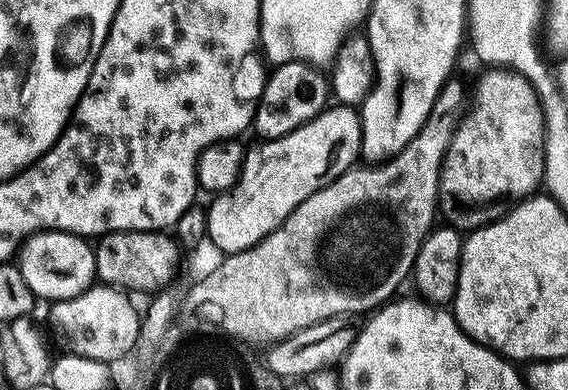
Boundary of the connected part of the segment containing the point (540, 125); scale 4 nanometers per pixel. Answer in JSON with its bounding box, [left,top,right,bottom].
[441,70,545,204]

